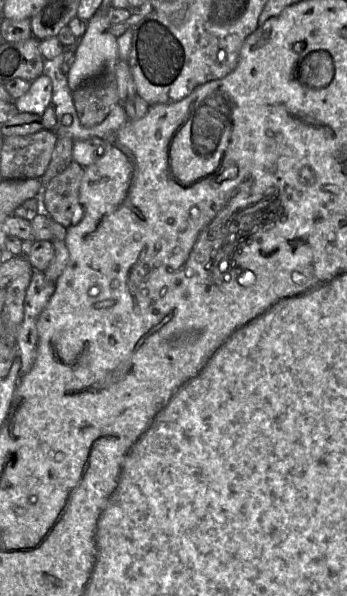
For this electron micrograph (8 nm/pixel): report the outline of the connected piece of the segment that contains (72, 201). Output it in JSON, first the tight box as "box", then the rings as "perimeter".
{"box":[42,161,85,229],"perimeter":[[[72,161],[42,192],[42,211],[66,229],[81,218],[79,189],[85,168]]]}

